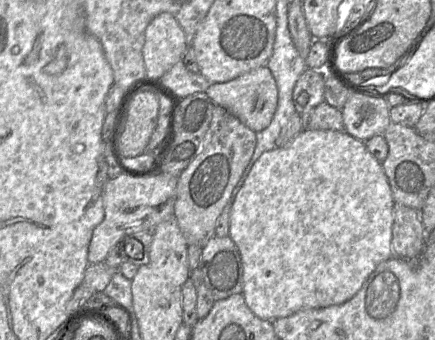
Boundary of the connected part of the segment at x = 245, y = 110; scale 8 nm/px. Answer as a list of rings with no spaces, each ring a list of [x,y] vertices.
[[[267,65],[228,82],[212,83],[206,93],[214,105],[225,108],[254,132],[262,131],[270,125],[278,104],[277,84]]]

